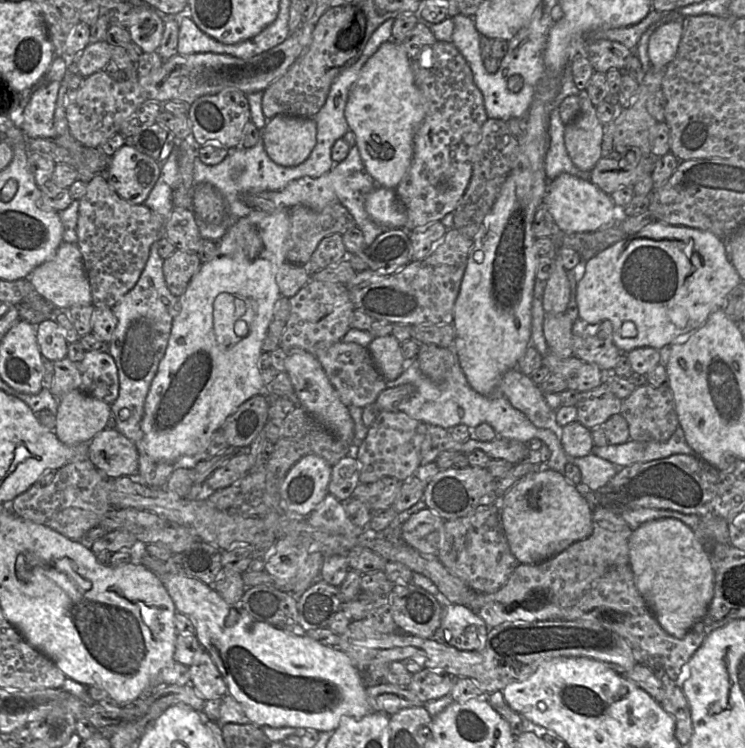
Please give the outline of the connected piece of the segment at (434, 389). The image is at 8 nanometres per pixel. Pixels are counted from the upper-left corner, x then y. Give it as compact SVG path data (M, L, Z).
M457 355L448 378L442 383L434 383L423 375L415 360L410 360L405 365L402 373L394 380L386 380L386 389L402 384L413 384L415 393L398 406L398 411L404 412L409 417L425 424L433 424L445 429L458 424L475 428L481 423L489 424L501 438L509 438L527 443L533 438L538 438L547 445L550 457L545 468L564 474L565 466L570 458L564 451L560 437L551 429L536 427L525 414L514 408L508 399L500 392L486 396L476 392L468 383L467 378L459 364Z

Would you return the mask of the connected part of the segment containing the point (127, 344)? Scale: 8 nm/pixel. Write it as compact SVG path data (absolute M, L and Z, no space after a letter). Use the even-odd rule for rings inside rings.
M159 240L151 245L148 260L136 285L111 308L117 324L113 337L107 345L107 352L116 363L119 378L119 394L110 405L116 420L116 430L136 445L139 454L138 472L134 476L128 477L148 487L163 488L174 470L180 467L192 469L193 458L176 462L154 462L144 449L141 421L145 399L165 354L173 320L180 311L179 297L169 291L165 282L164 259L158 253L158 242Z

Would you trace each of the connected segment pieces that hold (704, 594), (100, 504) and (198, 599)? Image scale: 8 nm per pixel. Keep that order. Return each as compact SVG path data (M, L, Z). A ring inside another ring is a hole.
M655 519L633 530L629 538L629 564L637 590L671 636L683 638L706 615L714 594L714 567L710 553L680 520Z
M88 459L71 462L56 470L49 485L32 485L14 498L10 508L24 519L50 527L71 540L81 541L113 508L108 499L108 479Z
M183 572L166 573L164 575L159 575L159 577L162 583L164 584L167 592L169 593L170 597L172 598L176 610L180 613L185 614L194 622L196 637L198 638L203 648L209 653L213 662L219 669L227 685L228 693L241 705L244 713L250 721L249 723L254 723L259 727L295 727L314 729L318 732L334 732L338 728L340 720L343 716L348 716L352 718L362 718L375 712L368 702L366 688L364 687L361 681L358 668L352 663L351 659L341 650L321 645L314 639L305 635L305 632L284 631L268 623L257 621L253 617L251 617L247 613L247 611L240 606L240 604L228 604L214 588L203 583L197 578L186 575Z

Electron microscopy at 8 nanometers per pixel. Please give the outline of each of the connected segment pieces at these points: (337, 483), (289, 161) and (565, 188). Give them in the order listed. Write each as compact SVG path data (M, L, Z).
M347 455L332 466L329 494L345 501L352 497L354 489L360 484L360 464L356 458Z
M276 115L260 131L267 155L285 167L303 163L317 143L317 124L313 117Z
M561 173L554 180L548 182L543 205L563 233L596 232L613 221L617 221L620 214L619 208L610 195L591 181L568 173Z

